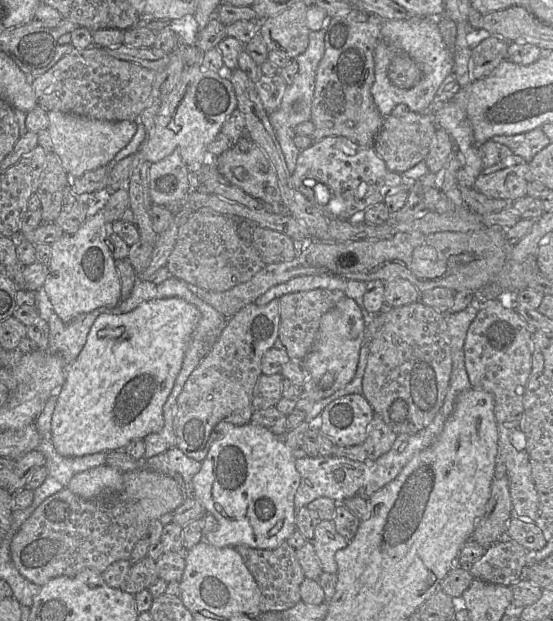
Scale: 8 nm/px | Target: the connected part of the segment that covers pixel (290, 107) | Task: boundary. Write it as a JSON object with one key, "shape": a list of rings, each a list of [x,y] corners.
{"shape":[[[331,18],[327,19],[321,30],[310,32],[309,45],[307,49],[295,58],[299,65],[299,71],[296,74],[294,81],[291,85],[288,85],[278,109],[268,115],[276,139],[284,154],[285,163],[290,174],[293,174],[295,171],[297,159],[301,152],[293,143],[293,138],[296,135],[294,128],[302,122],[310,121],[311,106],[316,84],[316,74],[318,66],[325,53],[325,36],[327,34],[330,21]]]}

